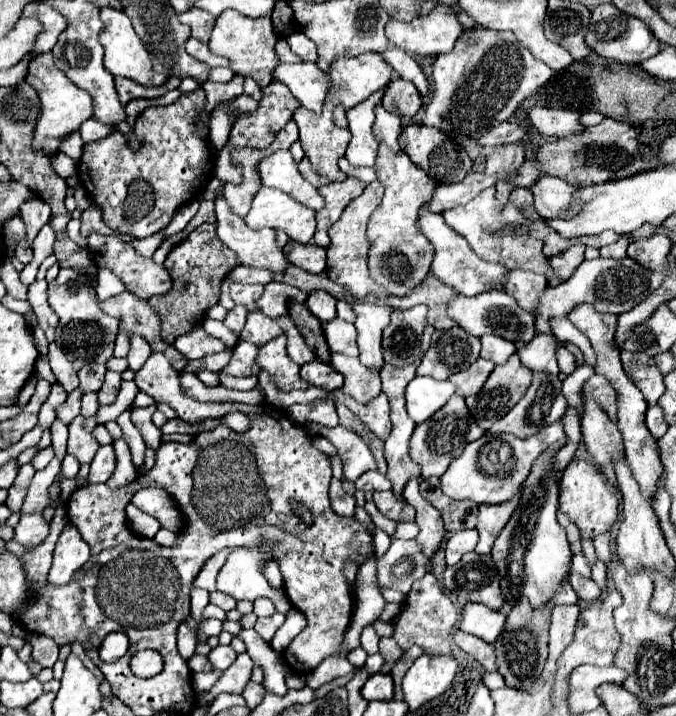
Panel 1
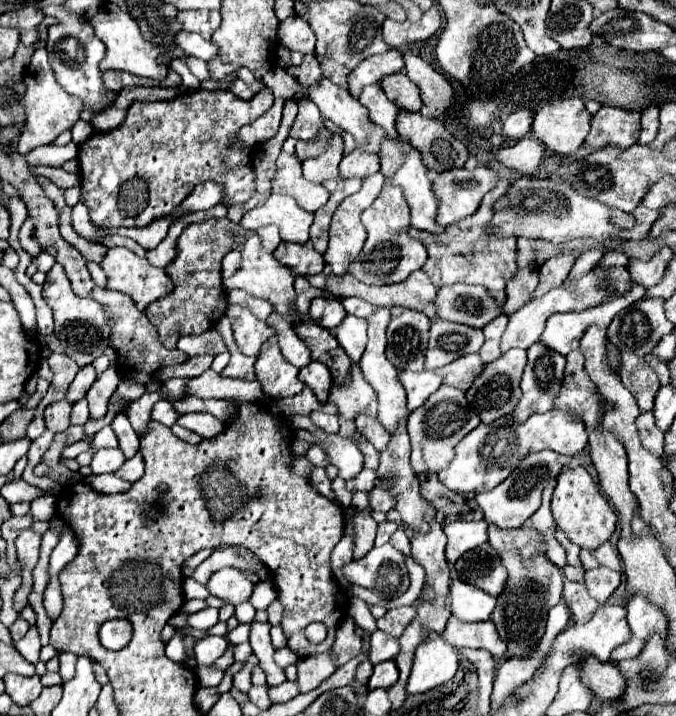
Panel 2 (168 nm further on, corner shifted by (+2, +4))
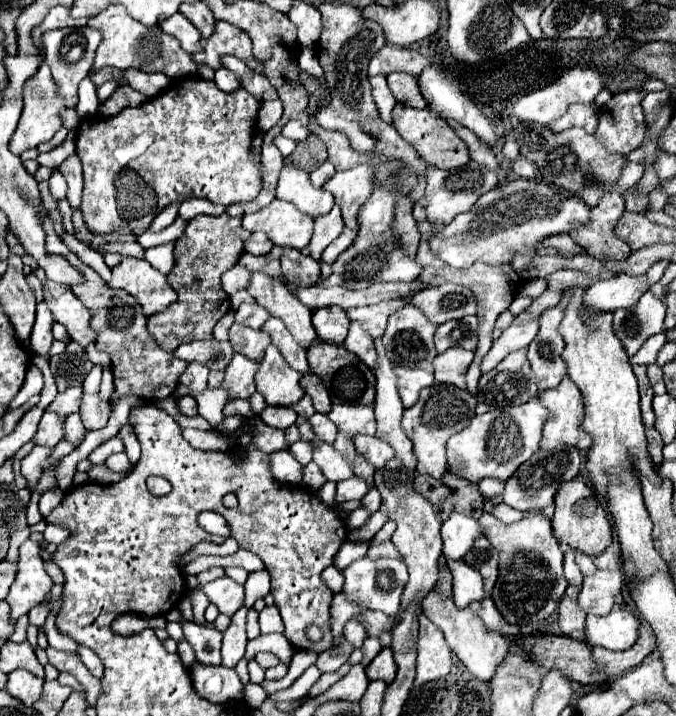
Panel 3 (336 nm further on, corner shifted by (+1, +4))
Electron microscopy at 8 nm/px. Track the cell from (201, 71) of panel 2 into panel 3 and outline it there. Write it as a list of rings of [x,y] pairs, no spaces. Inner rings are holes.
[[[110,5],[102,13],[90,17],[88,25],[96,27],[102,33],[102,43],[98,45],[98,51],[96,51],[94,69],[102,69],[102,67],[130,69],[132,67],[132,69],[140,69],[140,71],[148,71],[148,73],[158,71],[158,73],[168,75],[170,79],[196,73],[194,59],[186,51],[182,51],[180,43],[172,35],[162,33],[158,25],[146,27],[146,25],[138,23],[136,19],[132,19],[126,13],[126,9],[122,5]]]

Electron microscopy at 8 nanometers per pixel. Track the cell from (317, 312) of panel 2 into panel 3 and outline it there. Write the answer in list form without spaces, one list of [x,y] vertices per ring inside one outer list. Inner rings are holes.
[[[322,307],[316,309],[312,315],[312,323],[316,327],[318,337],[324,343],[334,343],[334,345],[342,345],[346,335],[348,335],[348,317],[346,311],[342,311],[340,307]]]

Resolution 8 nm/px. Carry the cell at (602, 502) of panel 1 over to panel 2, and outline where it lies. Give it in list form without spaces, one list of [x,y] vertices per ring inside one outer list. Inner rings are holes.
[[[585,467],[565,469],[559,475],[557,487],[553,493],[551,511],[553,511],[555,523],[581,549],[597,549],[601,543],[605,543],[613,535],[613,531],[617,527],[617,515],[611,509],[609,499],[599,491],[597,483],[593,481],[593,477],[589,475],[589,471]]]

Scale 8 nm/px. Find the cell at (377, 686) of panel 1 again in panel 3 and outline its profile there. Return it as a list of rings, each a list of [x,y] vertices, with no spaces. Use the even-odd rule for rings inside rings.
[[[384,647],[376,657],[374,661],[366,667],[366,675],[368,679],[382,679],[386,681],[388,685],[394,681],[394,675],[396,675],[396,663],[394,663],[394,657],[392,657],[392,651],[390,647]]]

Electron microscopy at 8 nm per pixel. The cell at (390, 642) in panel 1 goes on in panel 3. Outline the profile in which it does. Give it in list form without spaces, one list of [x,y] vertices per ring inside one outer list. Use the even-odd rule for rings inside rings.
[[[366,637],[364,639],[364,645],[362,645],[362,653],[364,653],[362,665],[366,667],[380,653],[380,649],[382,649],[382,645],[380,645],[380,641],[376,637]]]

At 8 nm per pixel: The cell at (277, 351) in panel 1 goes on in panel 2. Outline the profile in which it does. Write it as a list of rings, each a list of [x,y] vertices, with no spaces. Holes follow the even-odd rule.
[[[269,337],[263,347],[261,353],[257,357],[255,363],[255,373],[257,379],[263,385],[263,391],[269,397],[281,399],[281,397],[291,397],[297,395],[305,385],[297,379],[299,369],[293,367],[279,351],[279,343],[277,337]]]

